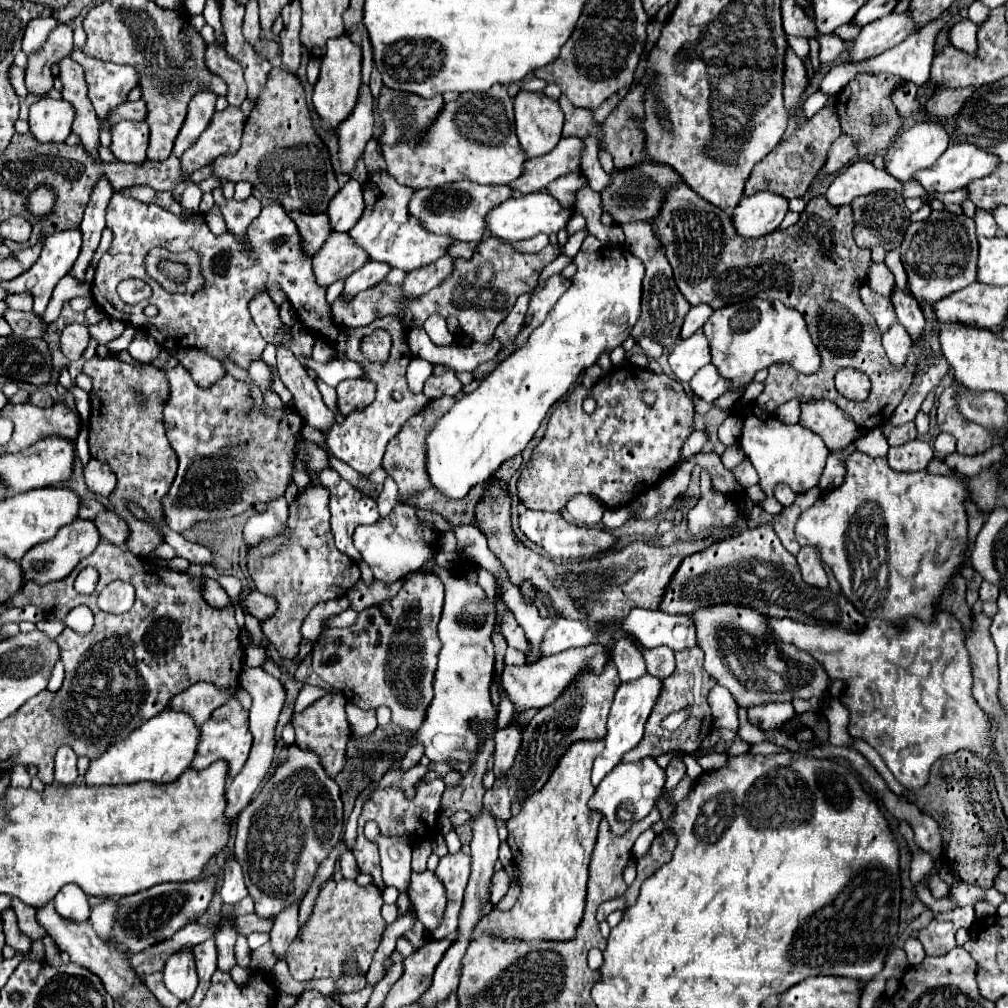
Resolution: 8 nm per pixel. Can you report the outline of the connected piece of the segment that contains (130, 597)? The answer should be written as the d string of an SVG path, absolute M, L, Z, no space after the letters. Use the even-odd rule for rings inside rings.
M110 582L98 596L98 606L100 610L104 612L110 612L110 614L124 614L132 608L136 600L136 592L134 592L134 586L128 584L128 582Z

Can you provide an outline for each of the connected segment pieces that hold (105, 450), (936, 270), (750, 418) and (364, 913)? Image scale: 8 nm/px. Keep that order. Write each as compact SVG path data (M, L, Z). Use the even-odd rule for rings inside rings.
M100 356L88 360L84 364L84 372L88 372L94 382L90 392L90 454L92 458L108 462L112 472L116 474L118 486L108 498L116 514L126 520L132 530L132 538L126 544L128 550L144 558L150 550L164 542L162 528L166 528L168 524L162 498L172 486L178 464L176 452L166 438L160 418L160 406L164 404L164 394L168 394L168 382L164 382L164 374L160 374L160 368L156 368L154 364L138 366ZM122 500L134 502L144 508L152 522L142 522L134 518L128 506L122 506Z
M936 210L928 220L912 222L906 230L900 246L902 264L908 272L908 290L918 300L938 302L964 286L976 282L978 274L978 242L974 232L974 220L968 216L956 216L948 210Z
M748 408L746 414L742 414L744 426L742 426L742 438L740 446L752 466L756 468L760 476L760 488L764 490L766 496L774 496L774 488L778 484L790 486L794 494L802 494L808 488L816 486L828 458L828 448L820 440L818 434L812 430L796 424L796 426L768 426L764 424L770 414L764 414L760 408Z
M328 880L314 906L314 914L302 928L298 940L288 948L286 962L292 978L338 978L346 956L354 956L360 970L368 970L376 948L380 946L386 922L380 916L382 892L374 884L360 886L356 880ZM302 940L302 942L300 942Z

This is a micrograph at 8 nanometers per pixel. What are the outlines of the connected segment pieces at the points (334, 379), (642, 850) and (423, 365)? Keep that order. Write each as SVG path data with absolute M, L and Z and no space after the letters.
M309 358L308 368L314 370L314 376L320 376L320 380L324 380L330 386L336 386L340 380L346 380L346 378L358 378L358 376L362 376L362 368L358 368L356 362L319 364L313 358Z
M646 830L646 832L642 832L642 834L638 836L638 840L636 840L634 848L632 848L632 852L634 852L634 858L642 858L642 856L648 852L648 848L650 848L652 840L654 840L654 832L652 832L652 830Z
M418 356L413 357L408 370L406 370L408 390L414 394L420 394L424 390L424 382L430 378L430 374L432 374L432 364Z

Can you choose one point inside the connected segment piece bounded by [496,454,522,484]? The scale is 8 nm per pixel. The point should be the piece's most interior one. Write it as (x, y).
(504, 473)

